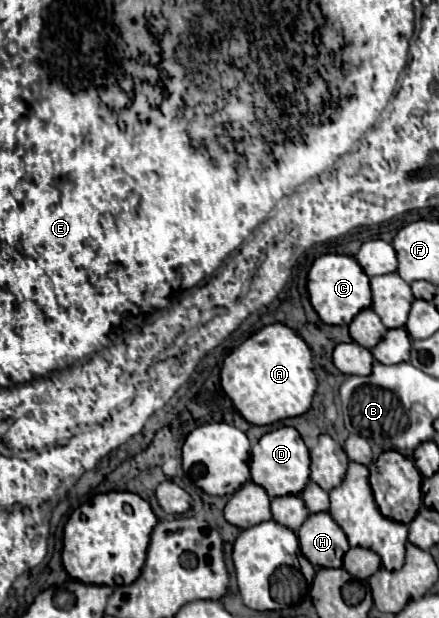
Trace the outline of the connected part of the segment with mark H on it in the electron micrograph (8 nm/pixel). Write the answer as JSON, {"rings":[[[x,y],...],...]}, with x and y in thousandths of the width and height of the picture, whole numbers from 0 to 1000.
{"rings":[[[720,828],[697,838],[679,861],[688,896],[733,919],[774,919],[788,896],[793,874],[779,854],[756,841],[747,828]]]}

